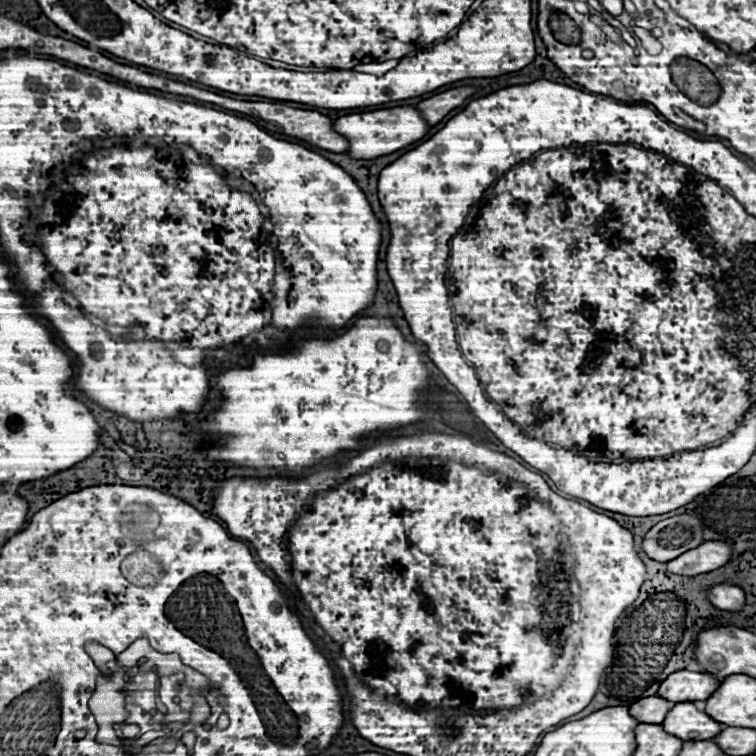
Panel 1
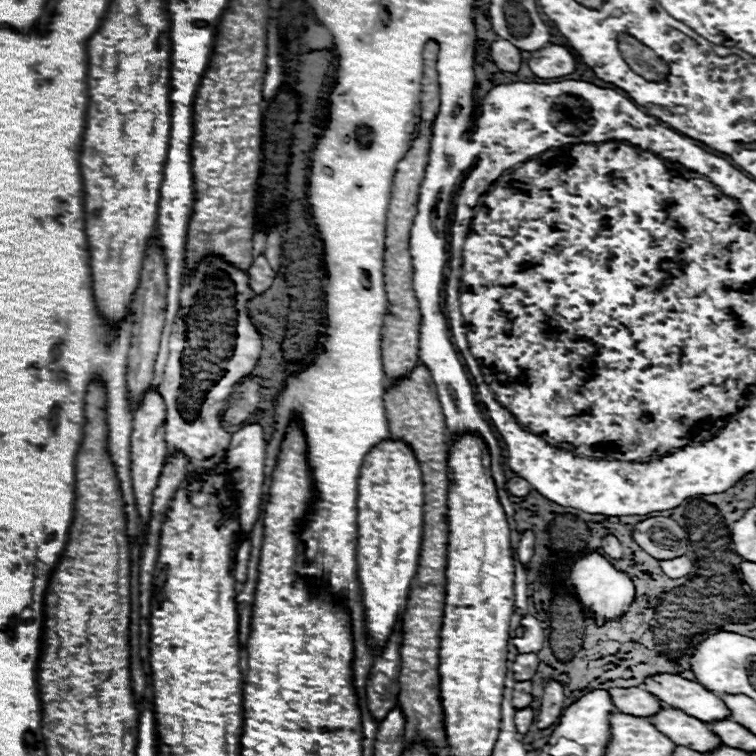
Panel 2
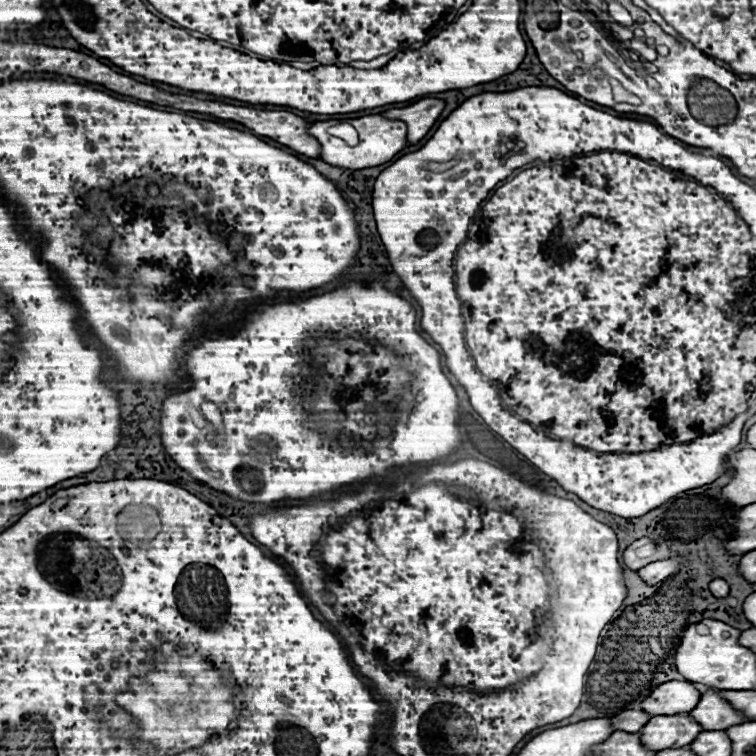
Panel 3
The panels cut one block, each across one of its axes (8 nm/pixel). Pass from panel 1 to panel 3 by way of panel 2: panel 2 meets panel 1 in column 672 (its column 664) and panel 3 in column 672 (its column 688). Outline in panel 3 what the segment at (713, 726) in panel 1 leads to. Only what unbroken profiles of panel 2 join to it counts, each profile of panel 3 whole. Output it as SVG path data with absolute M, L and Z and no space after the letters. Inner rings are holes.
M688 714L652 716L650 722L646 722L646 726L640 730L640 738L648 750L660 752L666 748L688 746L700 732L702 726L692 722Z

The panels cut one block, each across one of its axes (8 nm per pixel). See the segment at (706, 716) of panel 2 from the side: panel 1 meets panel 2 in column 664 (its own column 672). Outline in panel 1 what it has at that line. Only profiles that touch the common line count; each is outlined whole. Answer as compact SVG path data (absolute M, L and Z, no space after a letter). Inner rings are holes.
M678 670L660 684L658 696L670 700L672 704L698 702L698 700L708 700L712 692L718 688L718 684L720 680L712 674Z

